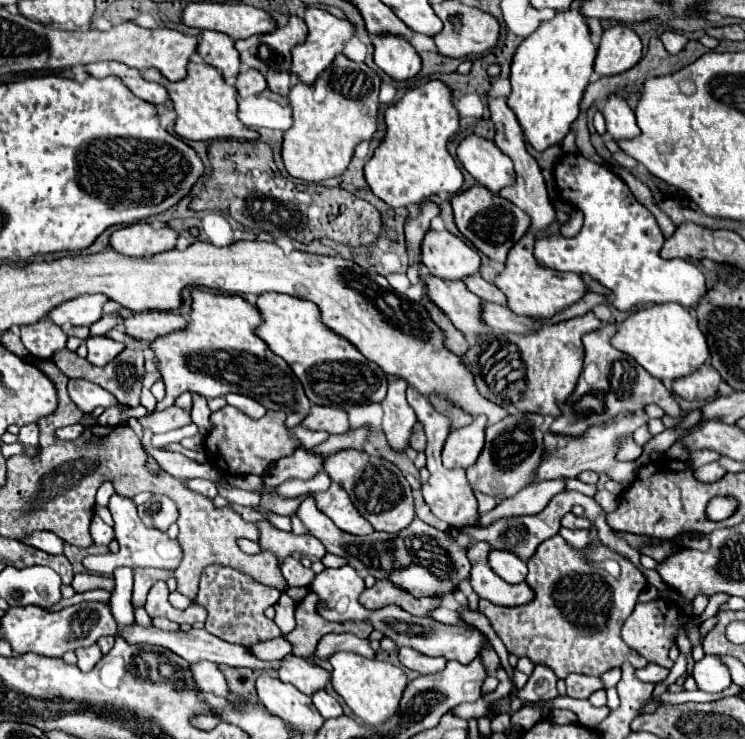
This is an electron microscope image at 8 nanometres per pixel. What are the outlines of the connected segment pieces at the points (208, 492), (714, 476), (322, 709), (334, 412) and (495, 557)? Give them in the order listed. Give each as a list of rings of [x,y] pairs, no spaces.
[[[183,479],[183,483],[185,483],[185,487],[197,491],[197,493],[209,497],[209,499],[213,499],[213,497],[217,495],[217,487],[215,487],[213,481],[203,481],[203,479]]]
[[[709,463],[709,465],[703,465],[699,469],[695,469],[695,479],[701,481],[701,483],[715,483],[719,481],[727,471],[723,467],[719,467],[717,463]]]
[[[317,691],[311,699],[313,699],[317,711],[323,715],[323,719],[337,719],[343,715],[341,705],[331,695],[327,695],[325,691]]]
[[[313,405],[311,413],[305,417],[303,427],[311,431],[327,431],[327,433],[345,433],[349,429],[349,419],[343,409]]]
[[[493,549],[489,553],[489,565],[507,583],[521,583],[527,577],[527,565],[525,565],[525,561],[521,561],[521,557],[515,557],[509,551]]]

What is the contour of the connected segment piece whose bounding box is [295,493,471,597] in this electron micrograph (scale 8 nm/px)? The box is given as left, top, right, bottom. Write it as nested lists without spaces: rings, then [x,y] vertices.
[[[309,493],[301,501],[295,517],[299,517],[303,521],[309,535],[317,537],[325,545],[327,553],[343,557],[353,569],[365,571],[365,573],[373,575],[375,579],[389,579],[395,585],[409,589],[415,597],[445,595],[445,593],[453,591],[463,579],[469,577],[471,563],[467,559],[465,549],[461,549],[457,543],[451,543],[445,537],[445,533],[437,531],[435,527],[423,523],[417,517],[413,519],[413,523],[409,527],[405,527],[399,533],[375,531],[367,537],[357,537],[357,535],[349,535],[349,533],[337,529],[335,523],[329,517],[325,517],[325,513],[319,513],[317,503],[313,501],[313,493]]]

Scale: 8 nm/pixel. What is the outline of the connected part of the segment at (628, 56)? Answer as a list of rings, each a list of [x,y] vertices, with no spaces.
[[[617,25],[603,31],[595,71],[599,75],[619,75],[639,63],[643,43],[629,25]]]

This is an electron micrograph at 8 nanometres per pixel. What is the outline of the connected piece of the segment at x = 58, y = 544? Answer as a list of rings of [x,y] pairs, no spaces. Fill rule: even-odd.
[[[37,531],[29,537],[25,537],[23,543],[31,545],[35,549],[41,549],[45,553],[51,553],[51,555],[63,555],[63,547],[65,547],[65,541],[61,541],[61,537],[57,537],[55,533],[49,533],[49,531]]]

